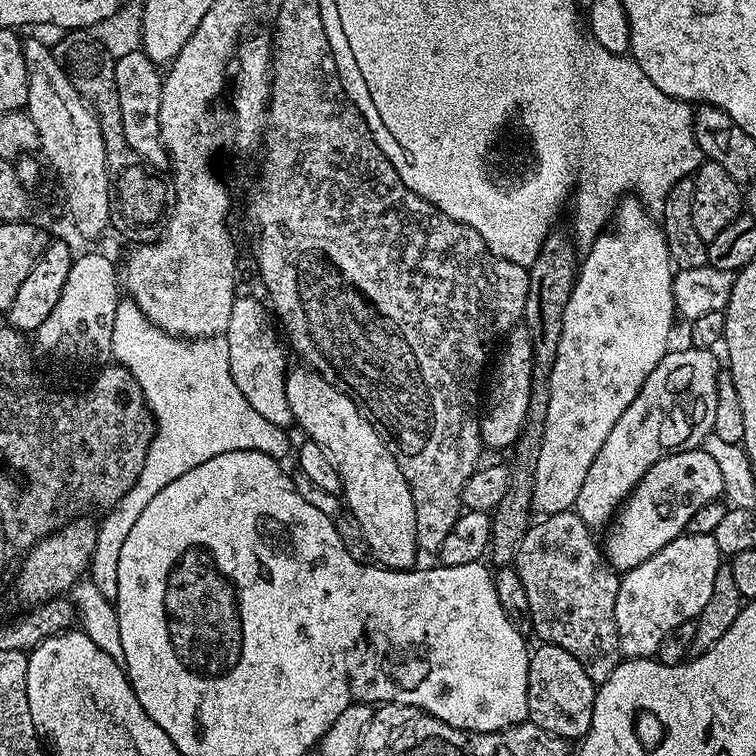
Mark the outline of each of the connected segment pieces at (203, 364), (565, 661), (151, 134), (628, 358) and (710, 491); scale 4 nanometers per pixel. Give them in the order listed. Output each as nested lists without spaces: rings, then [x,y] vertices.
[[[124,298],[117,303],[116,313],[114,314],[114,334],[112,335],[112,360],[121,364],[123,368],[128,368],[130,374],[136,376],[138,386],[142,386],[142,394],[148,403],[148,409],[152,411],[153,418],[156,419],[156,433],[152,436],[152,441],[148,447],[146,454],[146,462],[142,466],[142,470],[138,474],[138,478],[134,482],[134,486],[130,486],[130,490],[121,498],[119,504],[115,508],[109,509],[103,516],[104,521],[99,521],[96,530],[96,541],[94,542],[94,554],[92,561],[88,564],[87,575],[90,581],[98,588],[99,593],[108,601],[115,601],[118,594],[118,558],[122,555],[122,542],[126,542],[126,534],[130,534],[130,526],[134,522],[138,522],[138,514],[142,514],[142,510],[146,510],[146,506],[150,506],[150,501],[157,496],[158,490],[166,490],[166,486],[170,486],[170,482],[174,482],[174,478],[182,478],[182,474],[186,474],[186,470],[194,470],[194,466],[202,466],[202,462],[210,462],[210,458],[218,458],[218,454],[226,454],[234,450],[250,450],[251,452],[261,452],[270,458],[281,462],[287,461],[288,456],[288,432],[285,429],[274,425],[273,422],[266,421],[258,414],[254,407],[250,406],[246,397],[239,390],[238,385],[234,382],[234,377],[230,372],[230,353],[227,345],[227,338],[224,334],[219,336],[206,336],[203,338],[177,338],[167,332],[163,332],[157,324],[146,318],[146,314],[142,314],[142,310],[130,298]]]
[[[541,643],[540,649],[533,651],[528,657],[528,720],[534,726],[554,734],[569,742],[579,742],[590,730],[594,718],[594,702],[596,701],[596,683],[582,670],[582,662],[570,654],[570,650],[562,650],[562,646]]]
[[[124,50],[121,53],[121,56],[117,55],[115,57],[116,69],[114,70],[114,82],[118,82],[118,103],[122,106],[122,134],[126,134],[126,142],[130,146],[130,150],[134,150],[134,154],[138,154],[149,169],[167,169],[170,161],[168,151],[164,148],[164,143],[160,137],[160,123],[158,122],[160,86],[162,83],[161,69],[143,50]]]
[[[621,199],[615,207],[614,219],[611,221],[610,227],[601,232],[585,252],[588,253],[585,256],[583,253],[578,264],[570,302],[566,302],[566,314],[562,314],[562,338],[558,338],[558,354],[554,358],[554,370],[548,379],[550,406],[546,406],[546,434],[542,434],[542,451],[538,453],[538,466],[534,470],[534,494],[532,495],[532,507],[541,517],[553,516],[559,512],[575,509],[578,490],[582,490],[582,482],[586,482],[586,473],[590,471],[590,465],[594,462],[594,458],[598,458],[598,450],[602,450],[602,442],[606,442],[610,430],[614,430],[614,422],[618,422],[618,418],[622,418],[626,406],[630,406],[630,402],[634,402],[634,398],[642,390],[646,378],[650,378],[654,366],[658,366],[658,362],[662,362],[664,355],[670,351],[668,339],[672,336],[672,319],[677,319],[678,316],[672,293],[674,265],[668,257],[668,247],[664,241],[663,231],[638,199]]]
[[[672,450],[669,451],[638,482],[638,486],[620,505],[614,519],[607,525],[608,537],[602,540],[602,551],[608,558],[608,563],[616,569],[617,573],[629,572],[634,566],[646,562],[658,550],[662,550],[674,538],[685,535],[690,518],[702,510],[712,500],[724,496],[723,474],[718,465],[708,453],[703,450]]]

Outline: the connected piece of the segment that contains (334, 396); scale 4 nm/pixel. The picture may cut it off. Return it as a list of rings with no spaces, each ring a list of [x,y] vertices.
[[[307,366],[294,367],[287,373],[285,380],[285,398],[289,402],[295,427],[300,427],[305,437],[328,452],[330,459],[336,463],[338,474],[342,478],[343,503],[354,518],[358,518],[362,530],[366,534],[366,542],[371,559],[381,568],[407,570],[417,567],[418,549],[416,546],[416,527],[414,526],[414,502],[410,498],[410,486],[406,486],[406,478],[402,478],[402,470],[398,470],[398,462],[394,462],[394,454],[382,442],[378,430],[368,421],[357,404],[342,390],[338,390],[322,374]]]

